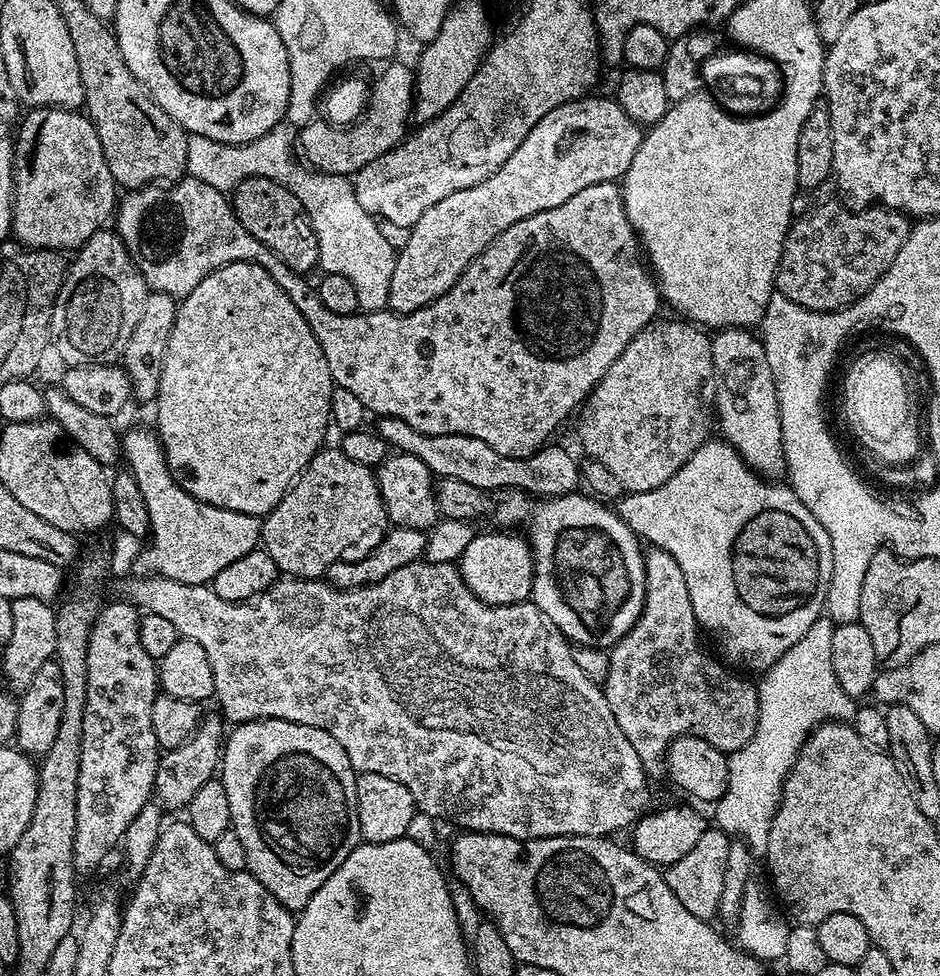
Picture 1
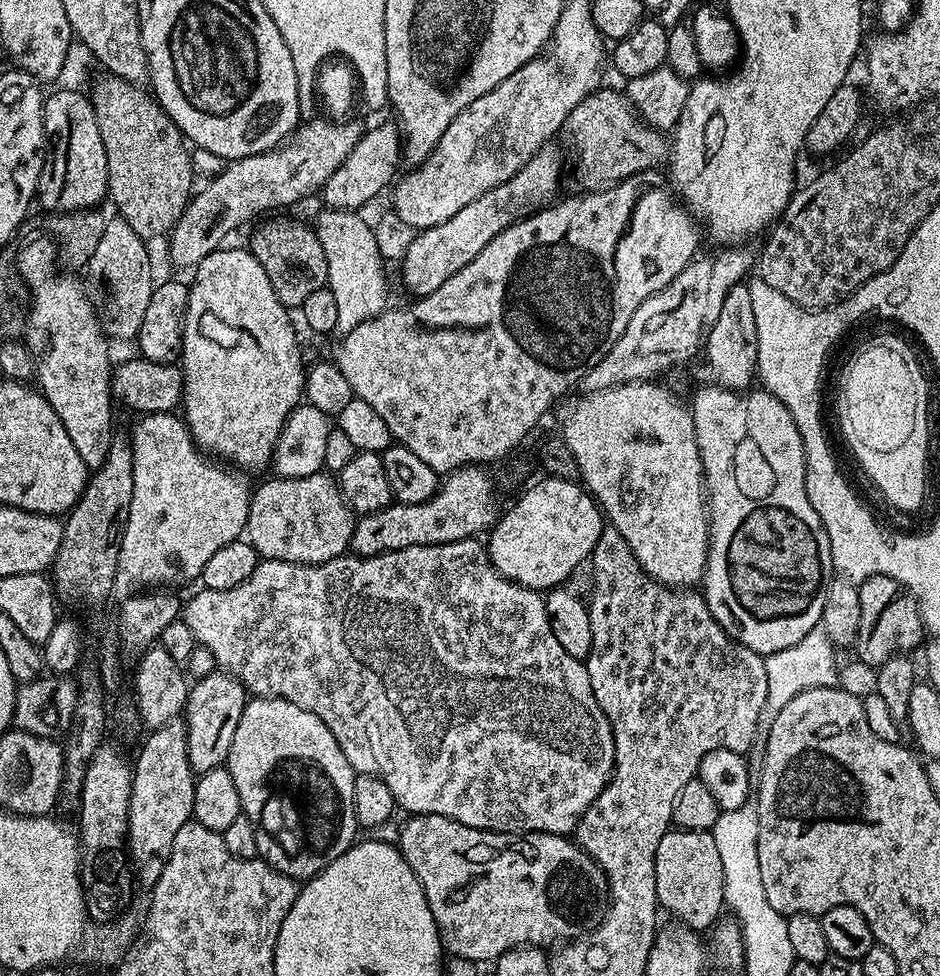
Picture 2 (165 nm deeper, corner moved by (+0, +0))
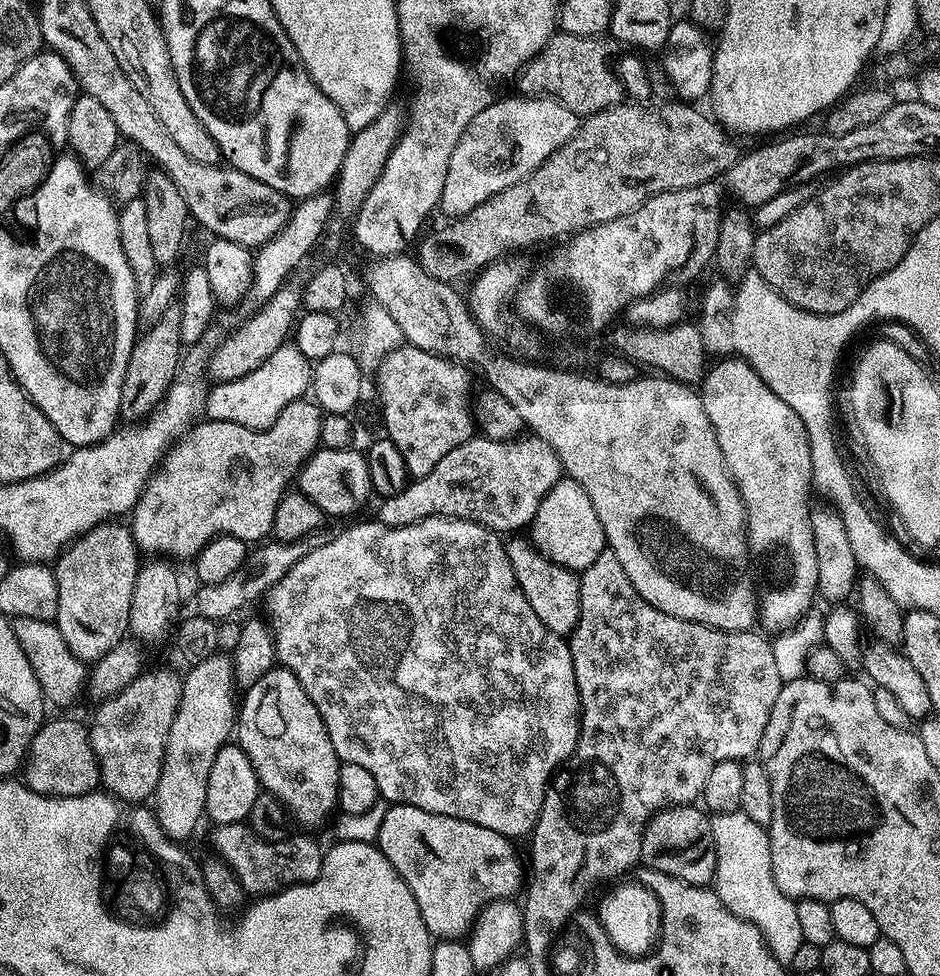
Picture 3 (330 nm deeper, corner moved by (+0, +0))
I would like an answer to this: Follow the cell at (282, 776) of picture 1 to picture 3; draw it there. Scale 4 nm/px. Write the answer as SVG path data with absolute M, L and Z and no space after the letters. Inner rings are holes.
M273 666L269 672L262 674L262 678L258 678L254 686L247 688L243 696L244 701L239 701L238 715L235 717L234 740L246 754L246 758L250 758L256 777L260 779L261 789L279 798L294 817L295 823L297 820L308 828L322 827L327 822L328 815L330 820L338 808L338 770L342 763L336 757L322 714L316 709L314 702L310 702L298 678L294 678L289 668L283 666Z

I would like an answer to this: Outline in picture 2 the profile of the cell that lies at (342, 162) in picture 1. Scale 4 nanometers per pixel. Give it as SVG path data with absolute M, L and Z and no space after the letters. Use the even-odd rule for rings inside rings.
M316 116L301 123L291 138L278 148L270 152L263 152L254 156L247 156L241 160L233 160L225 163L215 176L207 181L204 189L197 191L192 199L188 201L186 210L182 218L172 227L170 235L167 237L168 256L172 259L172 264L176 268L195 269L197 264L202 262L211 252L216 251L225 243L224 240L239 224L247 222L251 216L256 216L268 210L284 208L290 206L310 195L315 191L321 191L330 175L342 166L351 150L357 145L364 133L364 126L350 120L344 124L338 120L331 120Z

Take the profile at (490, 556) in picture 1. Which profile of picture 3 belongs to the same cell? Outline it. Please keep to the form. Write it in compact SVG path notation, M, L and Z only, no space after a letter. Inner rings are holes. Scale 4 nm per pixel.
M561 478L548 491L546 498L542 498L542 506L538 506L538 514L534 514L530 525L530 539L542 555L550 558L550 562L577 574L606 550L602 522L598 522L598 514L594 514L594 506L586 490L567 478Z

